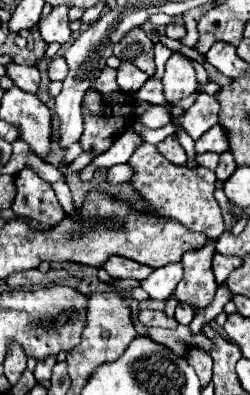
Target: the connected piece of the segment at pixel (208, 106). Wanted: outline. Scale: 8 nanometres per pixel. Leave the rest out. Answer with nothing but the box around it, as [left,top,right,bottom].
[176,92,220,140]

